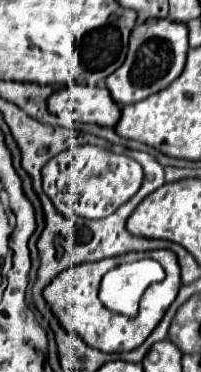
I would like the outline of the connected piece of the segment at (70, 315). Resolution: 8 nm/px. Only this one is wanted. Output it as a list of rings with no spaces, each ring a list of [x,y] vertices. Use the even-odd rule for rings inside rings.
[[[171,250],[127,252],[127,254],[121,254],[121,256],[115,256],[115,258],[105,258],[105,260],[99,260],[99,262],[85,262],[85,264],[77,264],[77,266],[67,268],[59,276],[55,276],[49,286],[45,286],[43,298],[49,304],[51,312],[61,320],[61,324],[69,332],[77,334],[91,348],[97,348],[101,352],[129,352],[129,350],[135,350],[137,346],[141,346],[145,342],[145,338],[153,332],[157,322],[161,322],[165,310],[169,308],[169,304],[177,296],[179,284],[181,284],[179,264],[177,264],[177,256]],[[141,258],[157,260],[165,268],[165,280],[147,288],[145,296],[141,298],[139,314],[135,318],[125,318],[121,314],[105,310],[105,306],[101,306],[101,302],[97,298],[97,286],[101,282],[101,274],[105,274],[113,266],[119,266],[121,262],[135,262],[135,260],[141,260]]]

